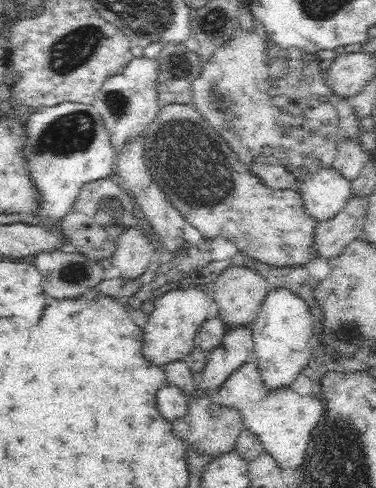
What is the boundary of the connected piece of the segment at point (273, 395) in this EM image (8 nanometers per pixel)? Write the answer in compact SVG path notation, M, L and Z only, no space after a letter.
M257 360L245 361L242 365L239 365L232 373L225 377L225 380L215 389L212 393L212 399L222 404L230 404L242 412L244 416L245 427L248 427L262 438L266 451L270 451L276 461L280 463L282 469L293 468L298 469L296 465L302 461L310 449L310 432L321 416L323 410L323 402L321 397L316 397L314 393L302 393L296 392L296 387L292 384L268 386L266 380L262 378L260 370L258 369Z

